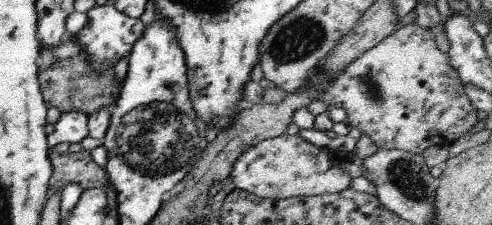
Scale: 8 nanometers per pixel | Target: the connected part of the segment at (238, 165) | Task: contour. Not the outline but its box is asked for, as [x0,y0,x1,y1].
[229,134,351,199]

